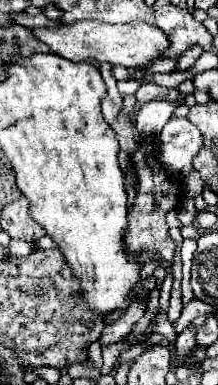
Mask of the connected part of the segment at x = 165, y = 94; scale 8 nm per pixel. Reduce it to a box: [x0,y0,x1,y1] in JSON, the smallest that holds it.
[135,84,179,114]

